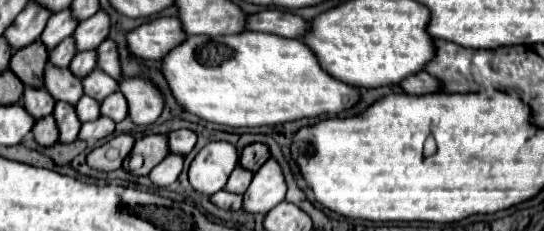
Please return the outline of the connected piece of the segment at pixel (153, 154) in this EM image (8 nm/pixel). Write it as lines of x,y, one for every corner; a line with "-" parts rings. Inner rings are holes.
167,134
143,136
141,140
135,142
135,148
131,154
143,156
143,166
133,170
133,174
147,176
153,170
153,166
157,166
169,154
169,138
167,138

